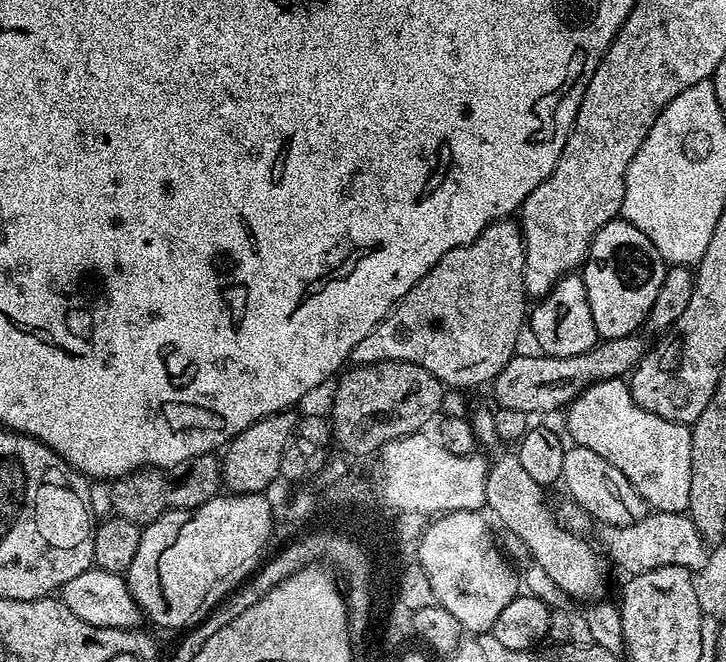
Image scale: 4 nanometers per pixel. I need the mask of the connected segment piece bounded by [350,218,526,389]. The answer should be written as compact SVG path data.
M515 219L495 220L472 244L450 250L403 296L388 316L358 346L350 357L353 365L410 362L430 370L441 384L452 388L491 385L496 375L517 355L516 339L526 328L524 291L524 235Z

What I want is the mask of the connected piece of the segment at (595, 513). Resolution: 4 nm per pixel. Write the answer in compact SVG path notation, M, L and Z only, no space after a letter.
M572 444L565 447L562 458L562 474L560 480L568 491L568 496L584 512L589 512L596 520L611 528L630 526L647 516L650 509L648 503L630 486L626 474L618 470L618 466L610 466L606 458L594 454L594 450L586 450L586 446Z

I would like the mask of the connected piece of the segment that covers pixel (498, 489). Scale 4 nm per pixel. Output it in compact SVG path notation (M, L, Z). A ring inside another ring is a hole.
M504 450L495 457L491 457L486 474L486 494L484 502L487 511L492 511L498 519L505 525L507 531L518 534L522 542L526 542L531 563L542 566L546 574L550 574L550 579L554 581L554 586L558 586L573 601L584 600L583 602L595 602L605 595L604 592L604 564L601 553L591 548L580 536L575 536L572 532L567 532L562 525L556 521L554 513L548 509L548 504L544 501L545 489L534 478L530 478L529 472L522 467L522 462L518 462L515 451Z

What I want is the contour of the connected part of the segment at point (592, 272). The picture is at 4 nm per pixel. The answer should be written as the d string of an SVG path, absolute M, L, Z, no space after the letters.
M623 218L611 220L606 226L602 226L602 230L598 230L598 234L594 238L594 242L588 251L588 259L582 265L582 275L584 285L586 286L586 294L590 298L590 314L594 314L594 326L596 327L596 335L601 341L618 339L623 336L631 336L637 331L639 324L643 325L650 314L650 306L654 306L654 298L658 298L658 290L662 290L662 278L666 271L666 265L663 258L658 254L658 250L654 250L654 246L650 242L650 238L646 238L646 234L642 234L642 230L638 230L634 225L628 223Z

